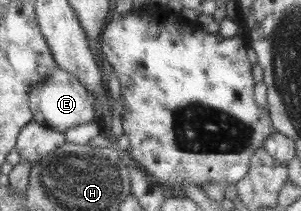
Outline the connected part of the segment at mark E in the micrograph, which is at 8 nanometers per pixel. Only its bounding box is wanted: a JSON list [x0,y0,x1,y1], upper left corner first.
[31,65,97,132]

